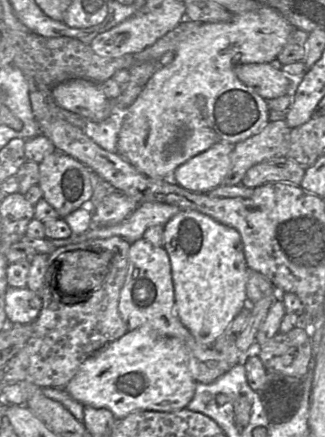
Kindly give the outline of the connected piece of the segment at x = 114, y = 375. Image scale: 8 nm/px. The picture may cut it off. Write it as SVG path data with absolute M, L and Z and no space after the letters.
M141 326L89 356L64 389L84 406L106 408L120 420L140 410L174 412L186 408L195 395L196 385L185 346L176 338L158 335L149 326Z

